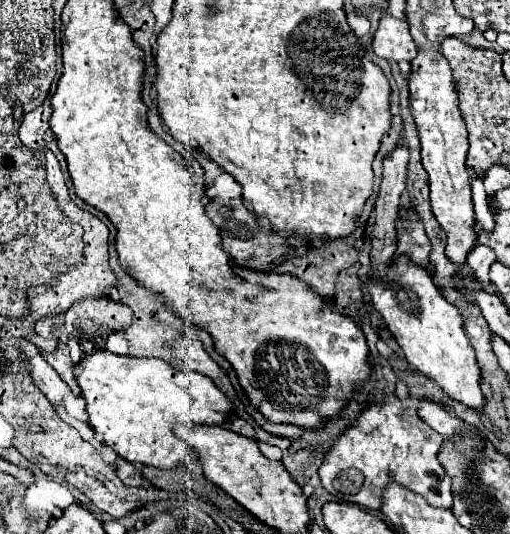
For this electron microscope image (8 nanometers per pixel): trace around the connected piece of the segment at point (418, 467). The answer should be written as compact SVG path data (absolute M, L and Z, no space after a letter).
M384 393L382 399L372 403L368 409L364 409L358 419L350 423L350 427L334 441L332 447L328 447L324 461L318 469L322 487L338 495L338 491L332 487L334 477L340 473L340 469L358 469L364 475L364 485L360 493L348 497L348 503L358 503L362 509L378 511L382 505L382 489L388 485L388 477L392 475L394 481L408 487L414 493L424 495L430 505L434 507L452 507L452 491L450 491L450 477L442 469L438 461L438 451L442 445L442 437L430 429L420 417L418 417L418 401L412 397L398 399L394 393Z

